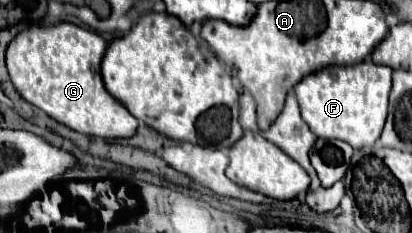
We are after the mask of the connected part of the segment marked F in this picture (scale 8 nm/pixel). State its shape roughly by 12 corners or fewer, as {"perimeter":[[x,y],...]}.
{"perimeter":[[367,58],[295,86],[315,136],[373,146],[391,68]]}

